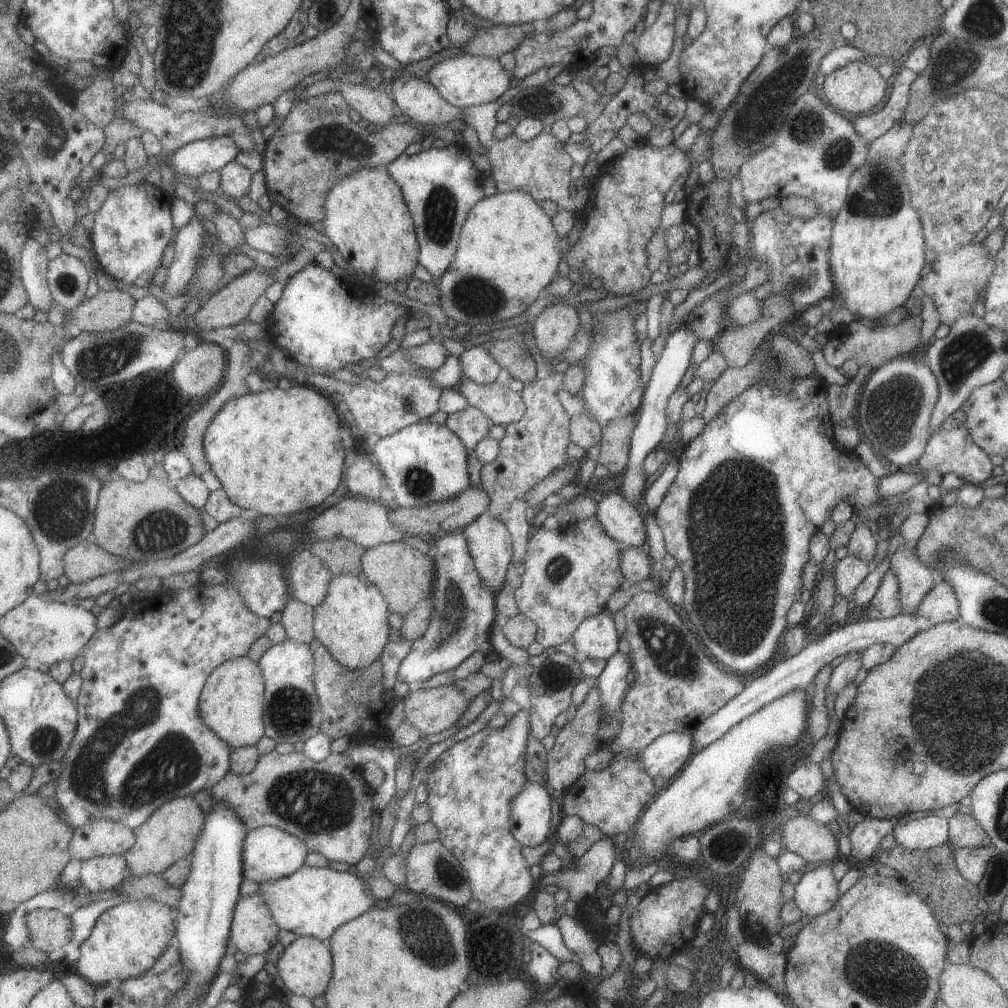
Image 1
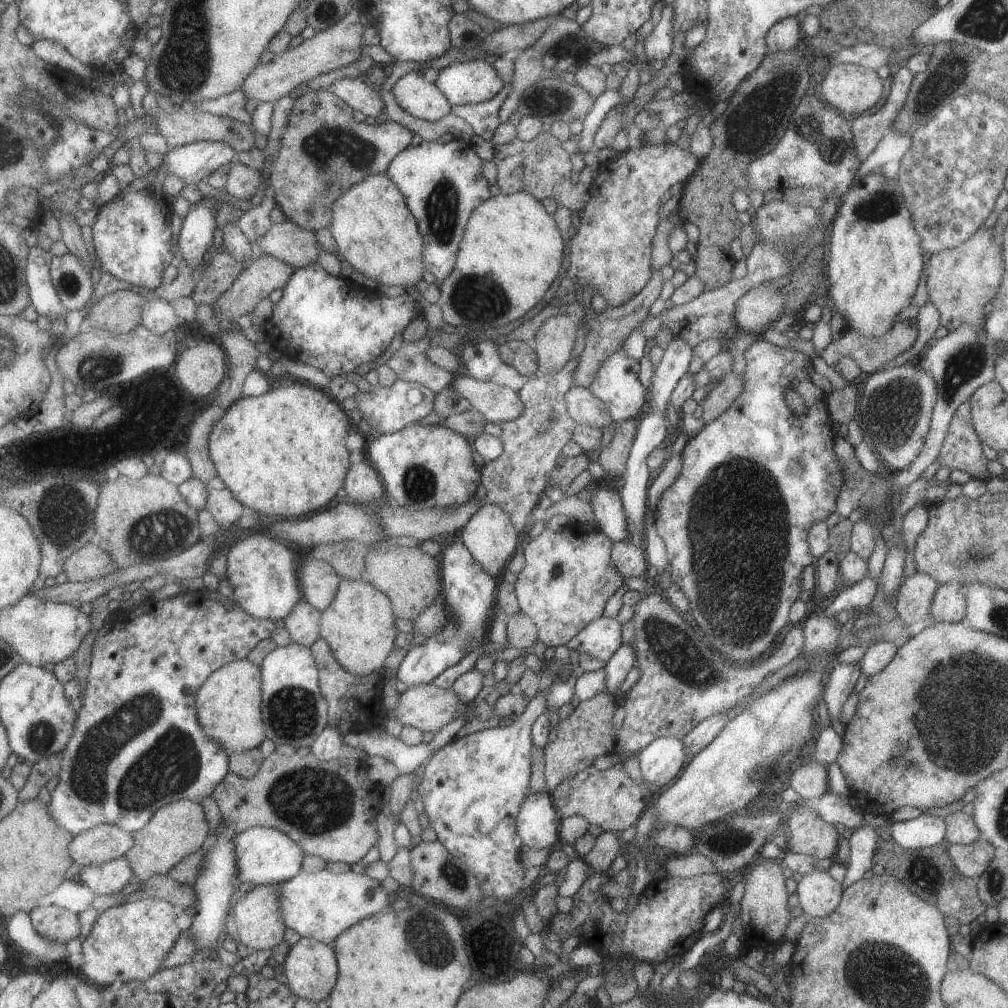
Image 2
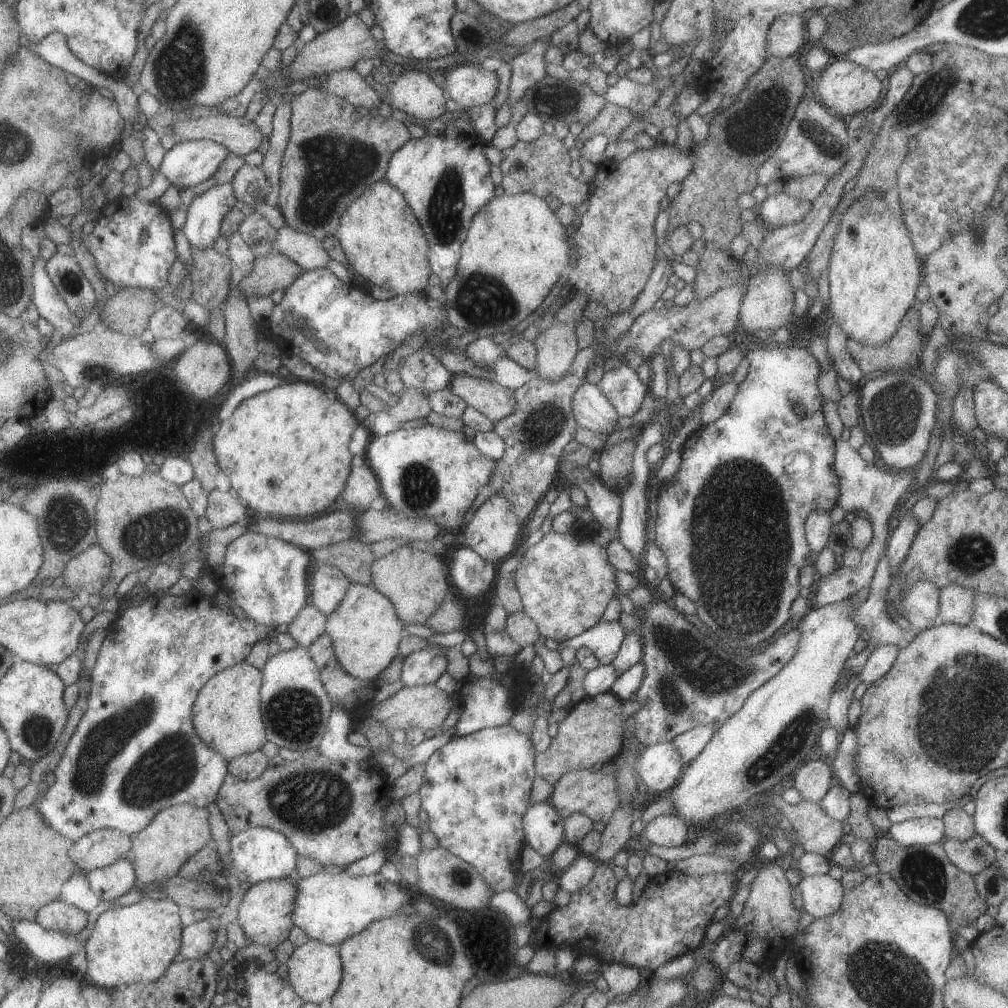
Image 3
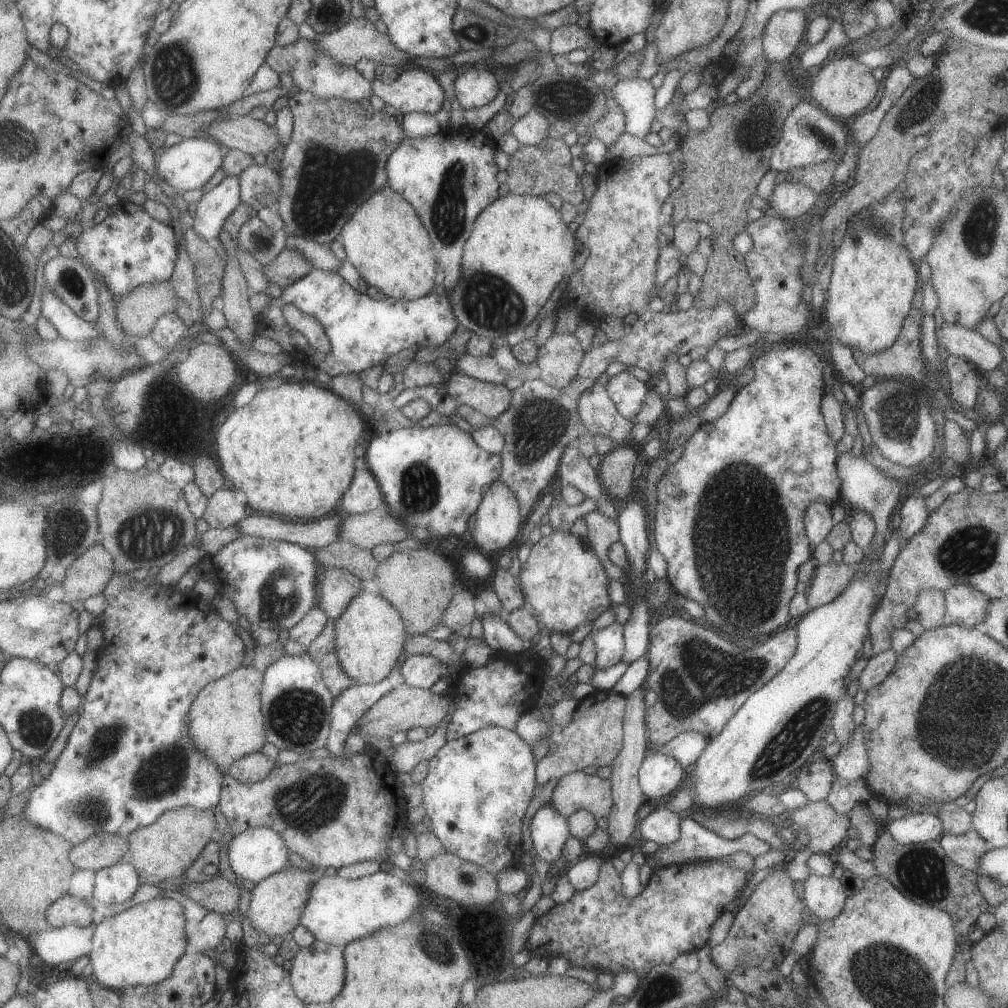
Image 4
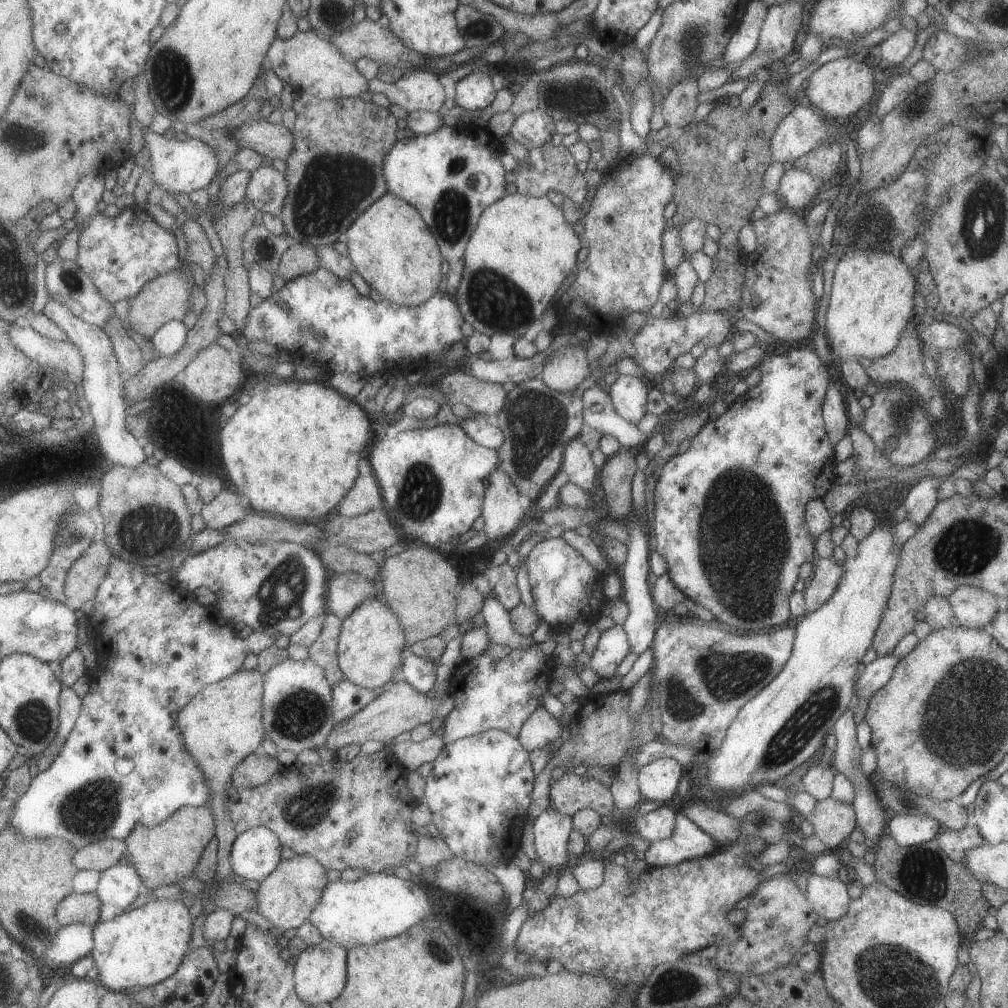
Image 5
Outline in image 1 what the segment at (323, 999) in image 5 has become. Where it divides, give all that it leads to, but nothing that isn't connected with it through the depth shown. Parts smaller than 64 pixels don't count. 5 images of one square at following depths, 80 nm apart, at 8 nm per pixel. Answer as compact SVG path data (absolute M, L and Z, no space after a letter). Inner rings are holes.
M303 935L284 947L278 961L276 972L280 976L287 991L309 1000L322 996L331 980L332 956L327 943L313 937Z

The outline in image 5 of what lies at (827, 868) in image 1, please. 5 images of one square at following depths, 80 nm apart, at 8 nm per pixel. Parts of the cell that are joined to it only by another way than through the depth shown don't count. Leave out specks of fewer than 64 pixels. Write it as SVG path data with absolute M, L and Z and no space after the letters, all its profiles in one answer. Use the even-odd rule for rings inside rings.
M809 873L804 895L813 910L828 921L840 919L848 909L850 901L844 882Z

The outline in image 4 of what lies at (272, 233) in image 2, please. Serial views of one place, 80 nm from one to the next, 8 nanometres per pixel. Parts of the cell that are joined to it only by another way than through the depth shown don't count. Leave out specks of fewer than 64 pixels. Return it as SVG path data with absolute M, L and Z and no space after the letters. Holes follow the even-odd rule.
M289 235L286 238L289 246L293 246L295 248L294 251L301 253L309 261L313 269L337 273L341 262L329 249L329 245L320 245L312 240L293 237L293 235Z

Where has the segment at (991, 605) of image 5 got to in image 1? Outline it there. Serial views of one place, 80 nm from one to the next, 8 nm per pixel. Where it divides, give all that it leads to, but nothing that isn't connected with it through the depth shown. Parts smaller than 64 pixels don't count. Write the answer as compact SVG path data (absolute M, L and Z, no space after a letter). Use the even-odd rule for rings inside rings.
M936 579L936 583L918 604L916 612L918 616L929 619L933 625L949 621L958 622L958 600L953 587L943 580Z

